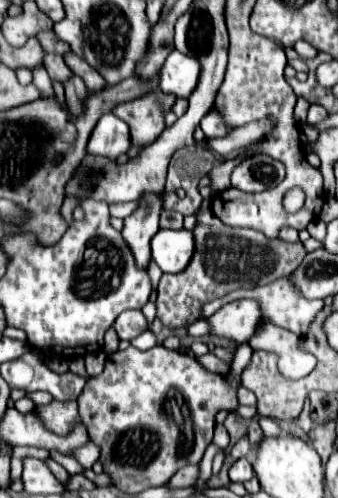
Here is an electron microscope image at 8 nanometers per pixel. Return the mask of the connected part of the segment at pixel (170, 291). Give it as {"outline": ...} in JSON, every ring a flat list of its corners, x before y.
{"outline":[[202,210,194,228,196,252,188,268,180,274,164,274,158,284,158,314,156,318,170,330,188,328,202,318,202,306,222,298,238,288,256,288,272,284,298,268,306,256,302,242,284,242,266,238,252,228,232,228,220,222,210,210]]}

